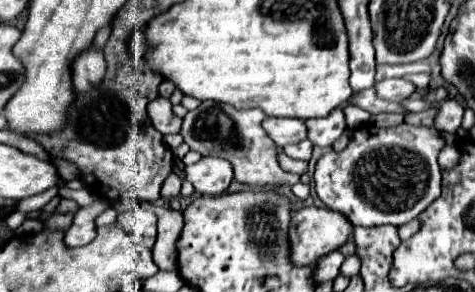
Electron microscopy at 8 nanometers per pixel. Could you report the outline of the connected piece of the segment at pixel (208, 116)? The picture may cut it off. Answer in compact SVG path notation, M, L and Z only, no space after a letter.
M203 101L199 109L189 111L181 125L183 141L201 155L217 155L227 159L233 165L235 179L239 183L245 183L249 187L281 187L281 185L295 185L299 181L299 175L285 173L277 165L277 147L269 137L265 137L265 131L261 129L261 121L265 119L265 113L259 109L239 111L231 105L217 103L217 101Z

